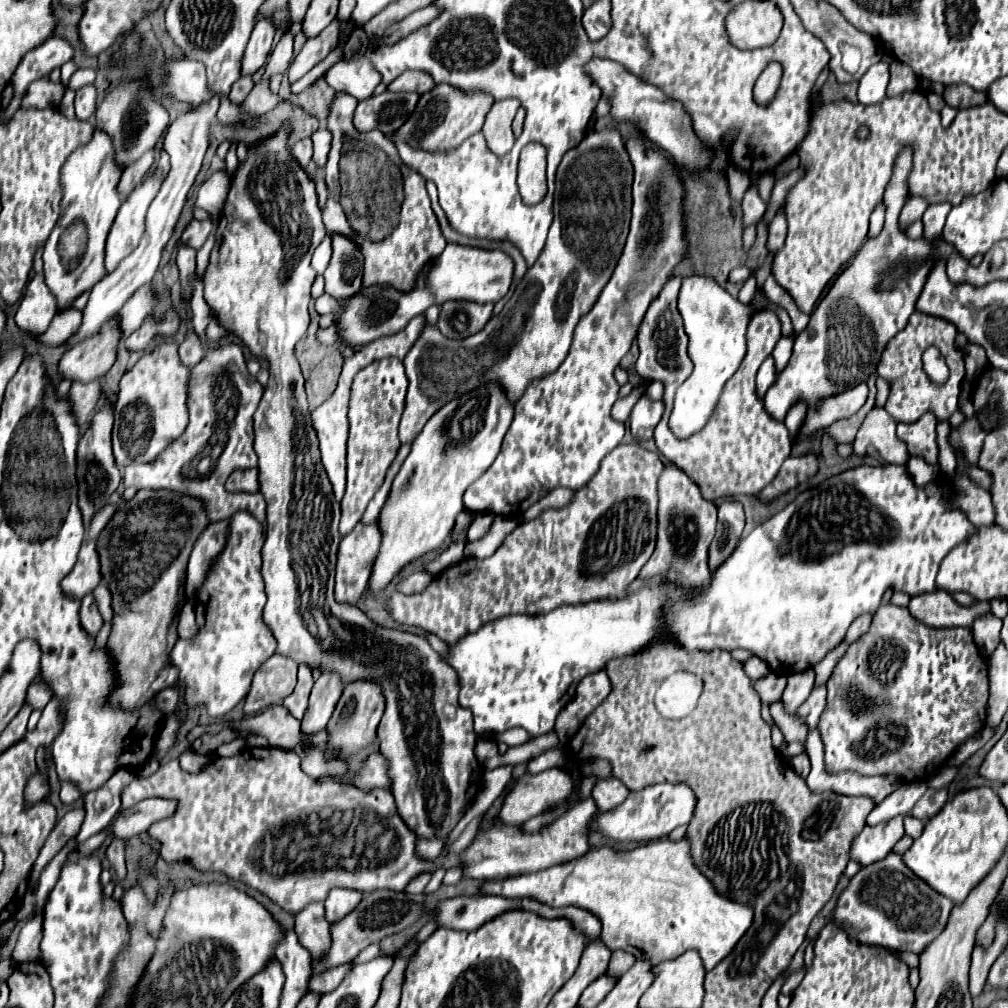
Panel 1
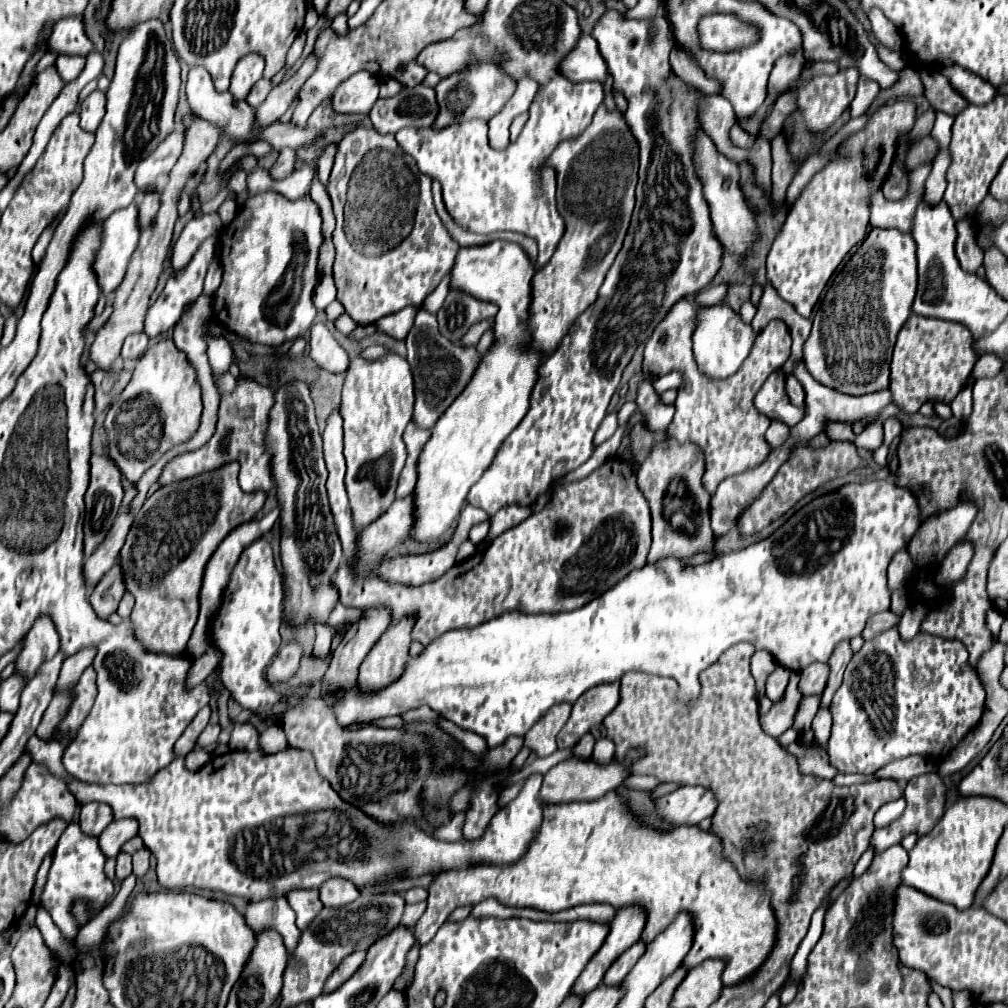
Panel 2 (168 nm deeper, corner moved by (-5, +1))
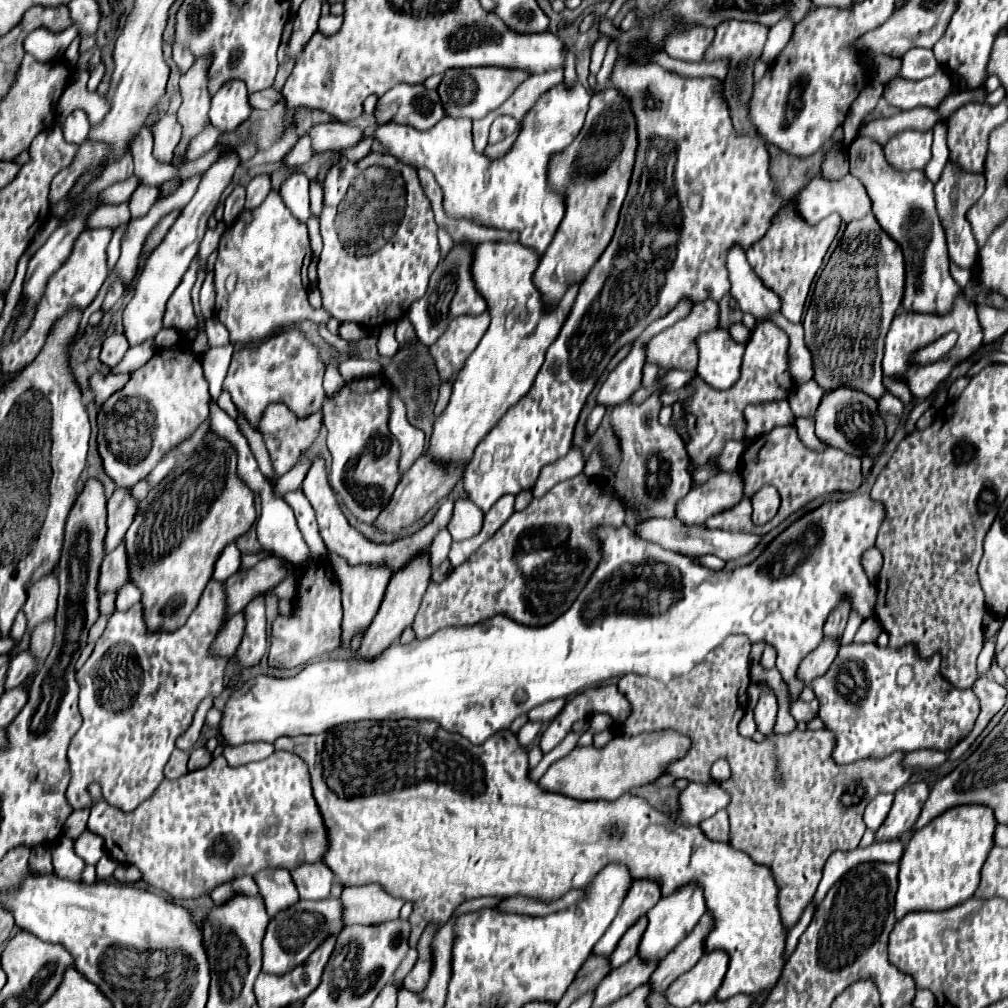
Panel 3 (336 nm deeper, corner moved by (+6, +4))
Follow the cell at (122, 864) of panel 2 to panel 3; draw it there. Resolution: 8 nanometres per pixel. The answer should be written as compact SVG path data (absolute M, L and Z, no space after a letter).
M103 856L103 858L101 858L101 862L95 866L97 880L107 880L107 878L111 878L111 874L113 874L115 866L117 866L117 862L115 862L115 860L111 860L109 856Z

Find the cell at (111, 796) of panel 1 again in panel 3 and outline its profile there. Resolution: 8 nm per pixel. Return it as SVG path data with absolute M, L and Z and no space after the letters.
M75 810L65 822L65 836L69 836L71 840L81 836L87 830L87 818L89 818L89 810Z

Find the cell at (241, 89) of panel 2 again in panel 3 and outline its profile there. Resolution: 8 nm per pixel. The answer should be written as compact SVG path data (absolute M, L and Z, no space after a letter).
M233 80L221 88L209 110L209 122L221 132L233 132L251 116L251 106L247 100L247 88L239 80Z

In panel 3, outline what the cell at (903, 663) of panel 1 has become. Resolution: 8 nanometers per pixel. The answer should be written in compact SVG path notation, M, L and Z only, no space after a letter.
M849 644L841 646L835 662L829 670L811 682L811 688L819 700L819 718L825 726L835 732L837 744L833 758L837 764L849 764L861 758L881 758L895 750L913 752L919 748L949 752L963 738L969 736L979 716L979 700L973 690L953 688L939 674L941 656L923 660L917 656L913 646L907 648L877 648L875 644Z

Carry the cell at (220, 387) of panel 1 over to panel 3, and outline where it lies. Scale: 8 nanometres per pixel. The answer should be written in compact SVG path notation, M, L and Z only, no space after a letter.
M273 404L265 410L259 432L265 438L265 444L267 444L267 450L269 450L269 456L271 456L277 476L289 472L299 462L299 458L313 446L313 442L321 430L321 420L323 420L321 412L309 416L305 420L297 420L297 416L293 416L293 412L289 412L289 408L285 408L285 404Z

